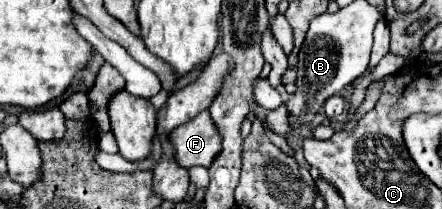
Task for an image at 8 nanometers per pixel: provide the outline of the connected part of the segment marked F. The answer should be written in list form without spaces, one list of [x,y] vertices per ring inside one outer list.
[[[200,112],[188,124],[174,128],[168,140],[174,148],[174,160],[182,168],[208,168],[214,156],[220,152],[220,134],[216,132],[208,112]]]

